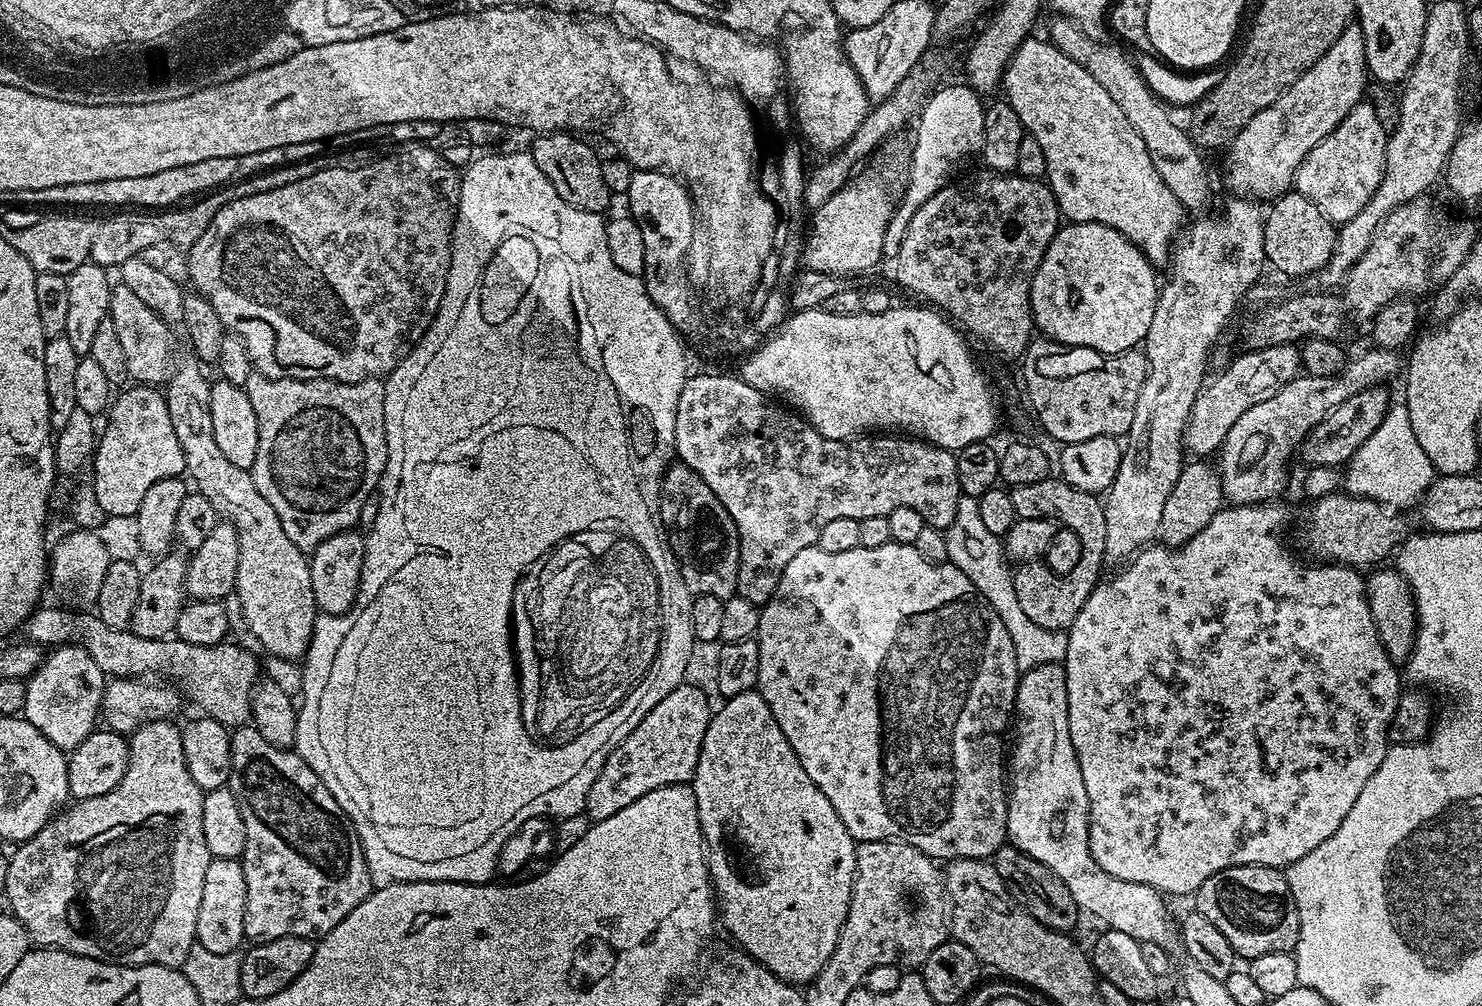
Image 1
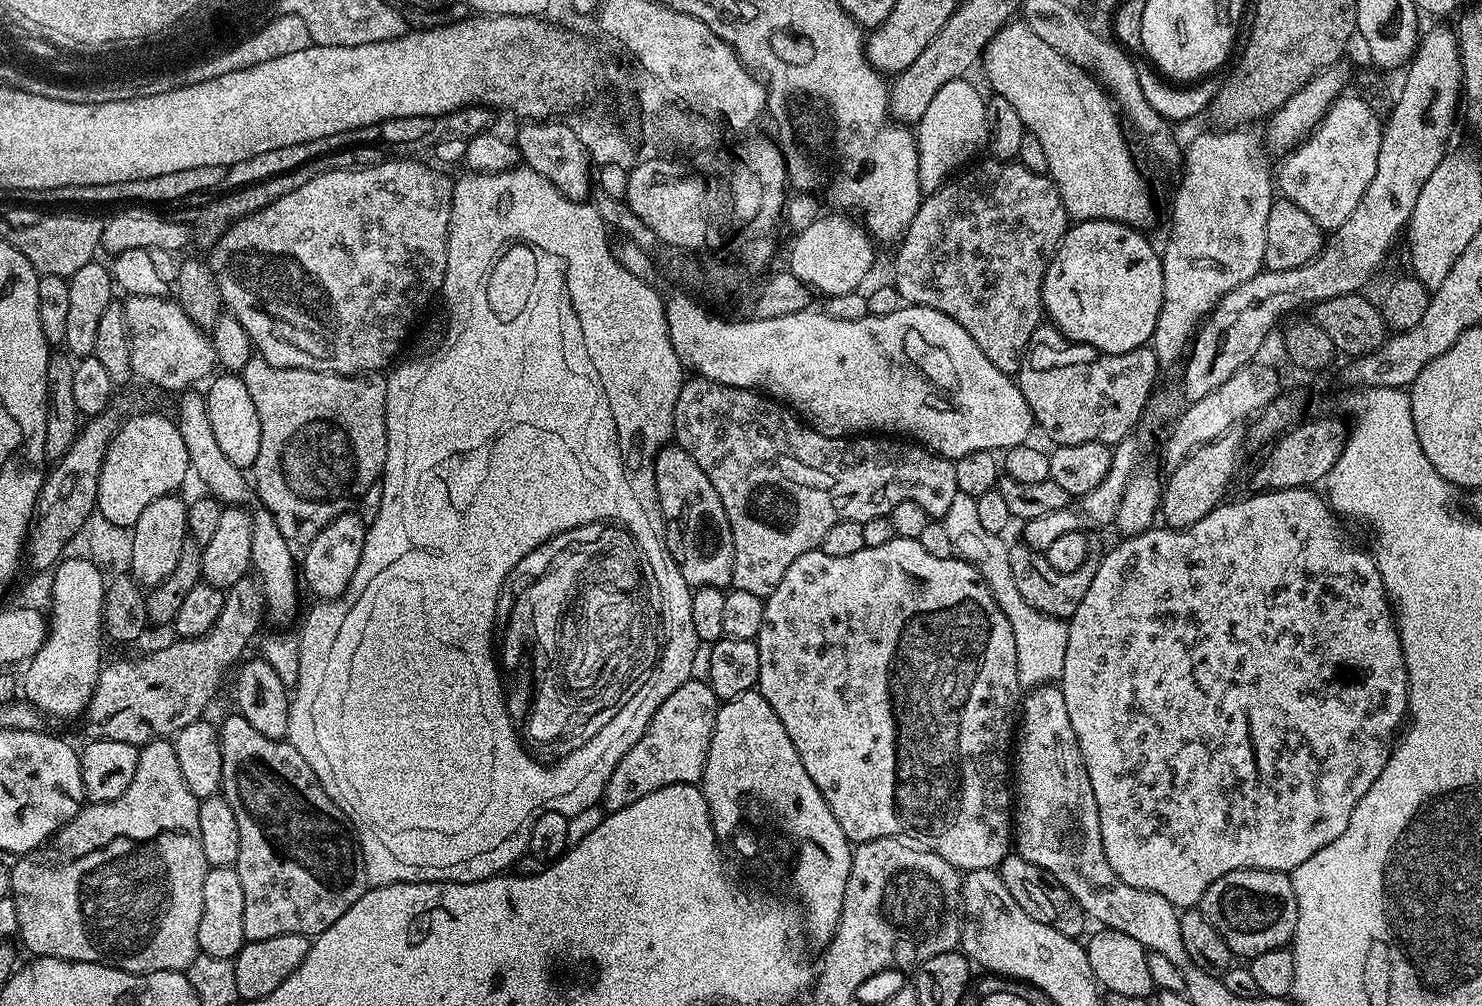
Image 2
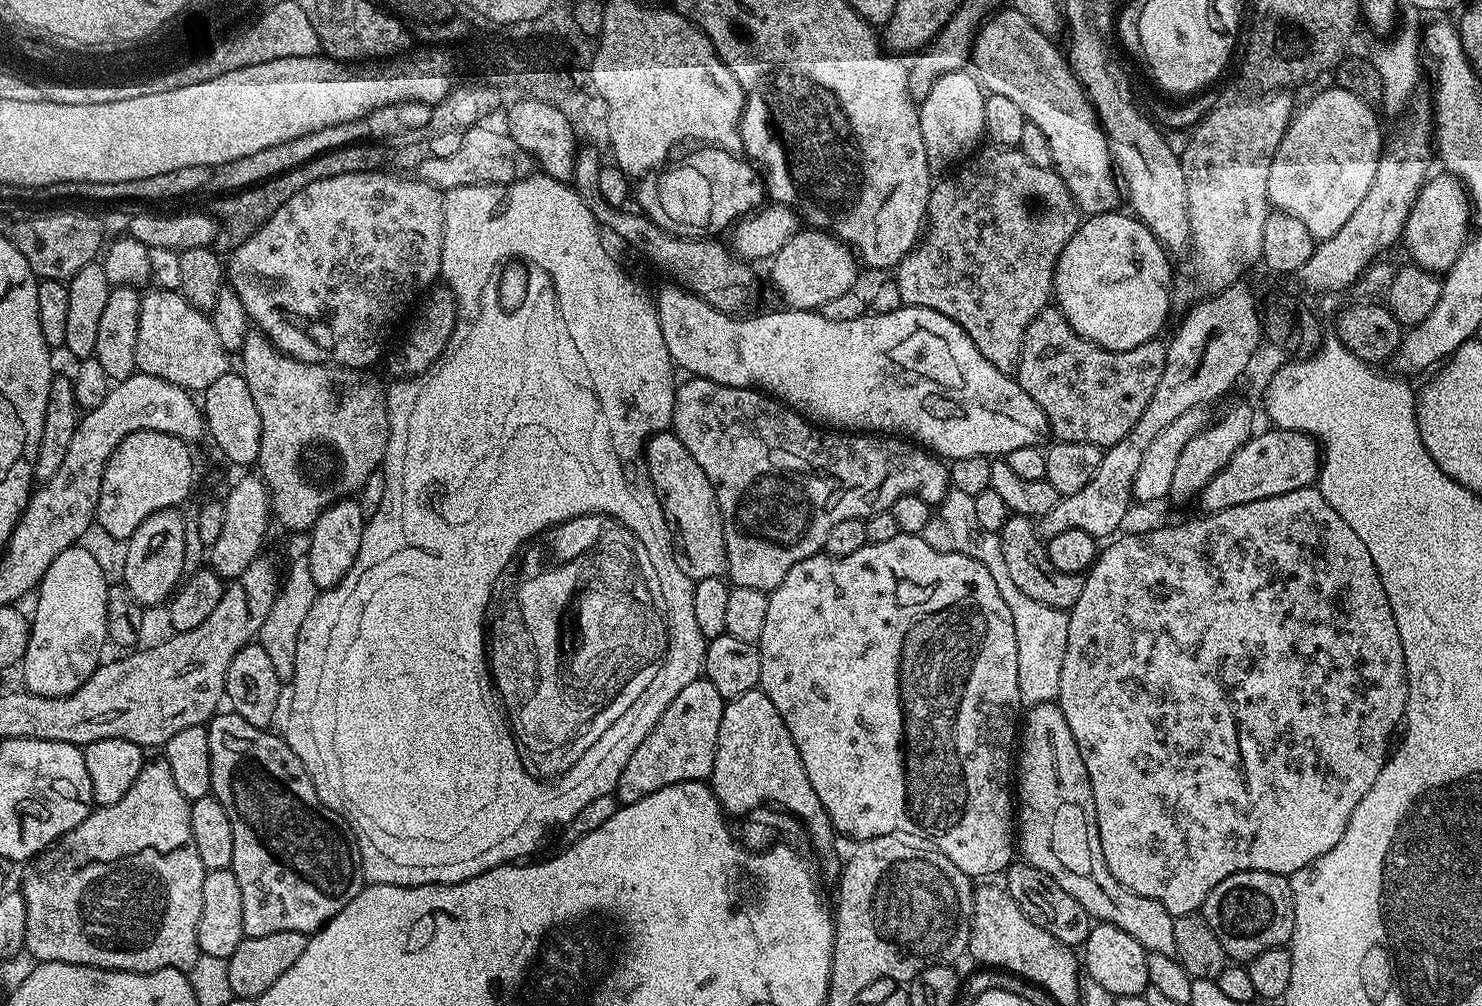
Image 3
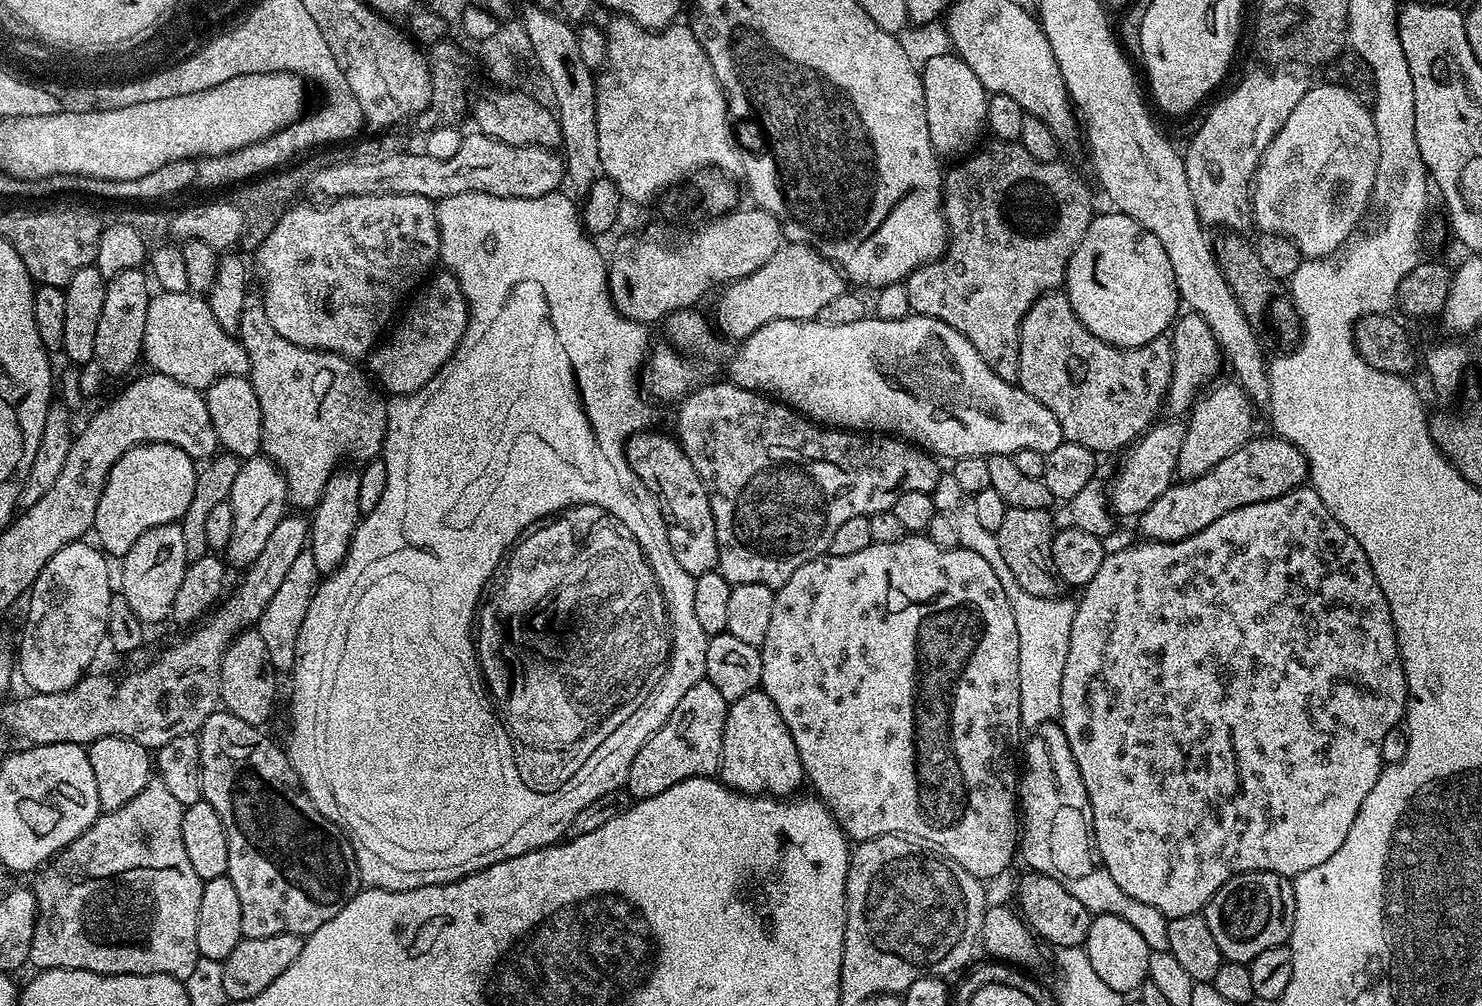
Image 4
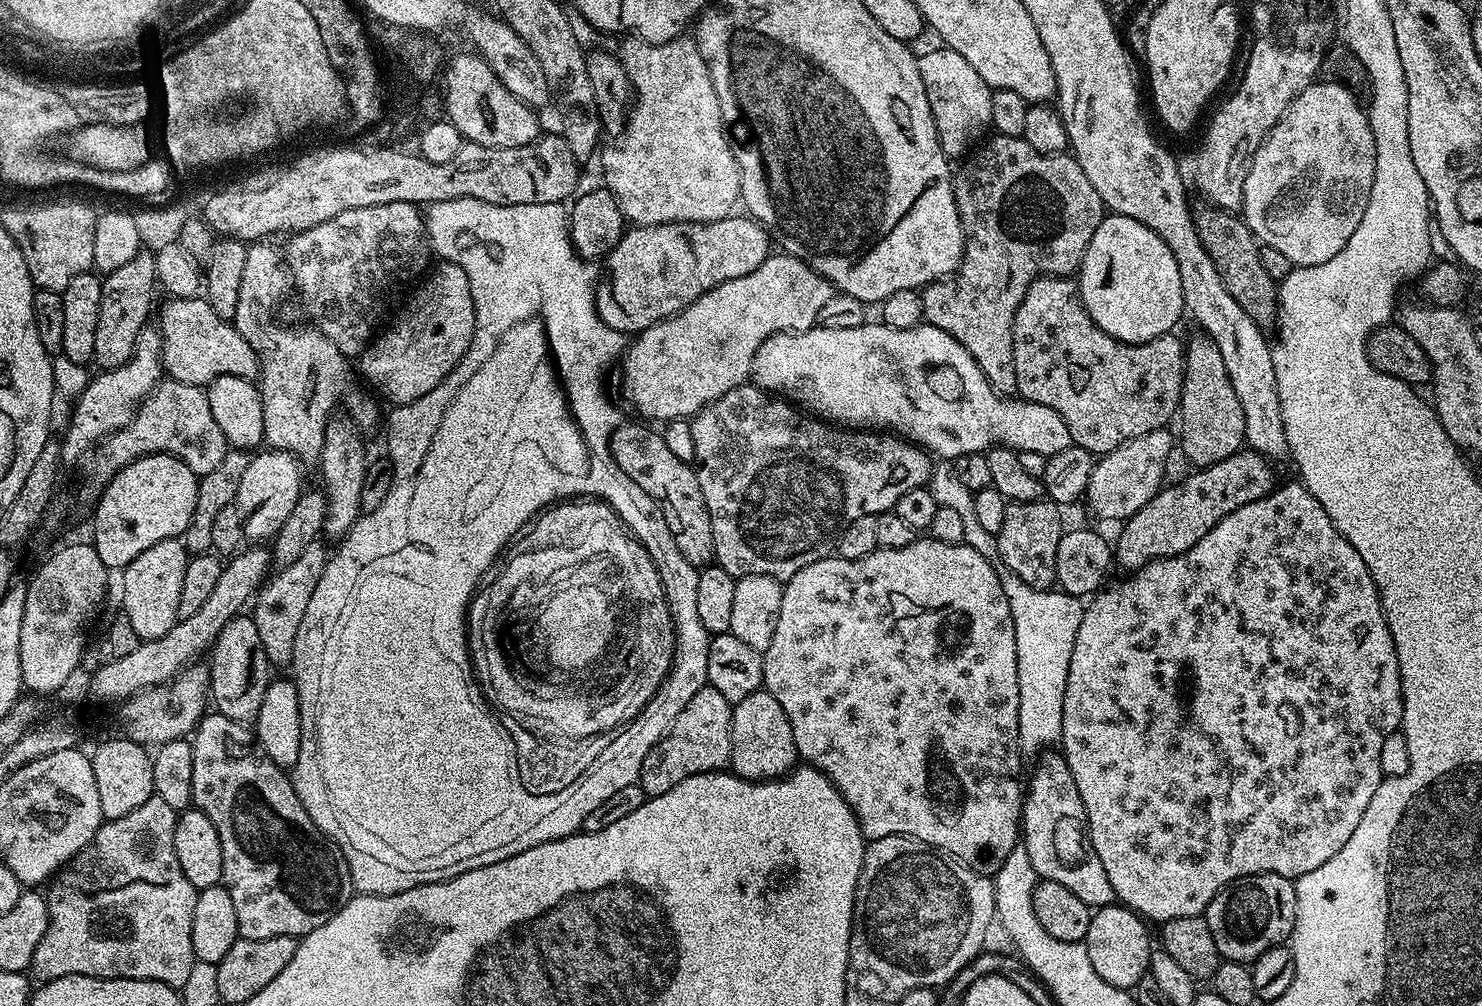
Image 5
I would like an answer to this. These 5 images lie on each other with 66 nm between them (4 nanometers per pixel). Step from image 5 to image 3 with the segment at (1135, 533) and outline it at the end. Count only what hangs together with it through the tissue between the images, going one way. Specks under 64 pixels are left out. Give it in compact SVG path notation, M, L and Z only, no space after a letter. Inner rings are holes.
M1275 426L1269 432L1253 435L1230 458L1230 462L1210 480L1198 497L1205 513L1221 512L1230 506L1258 502L1290 490L1313 487L1320 475L1322 448L1315 436Z

